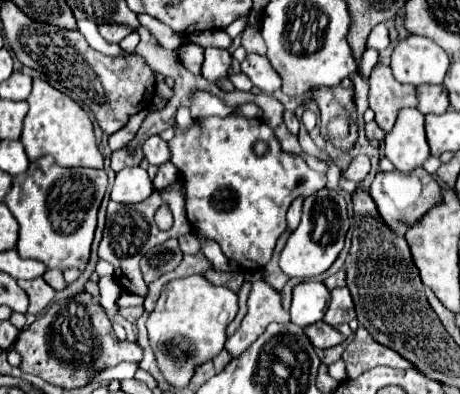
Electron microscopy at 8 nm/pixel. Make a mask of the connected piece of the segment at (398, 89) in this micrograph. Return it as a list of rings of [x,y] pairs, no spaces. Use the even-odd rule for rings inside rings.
[[[377,63],[369,75],[369,107],[375,111],[377,125],[387,133],[403,107],[417,107],[413,85],[395,81],[391,67]]]

